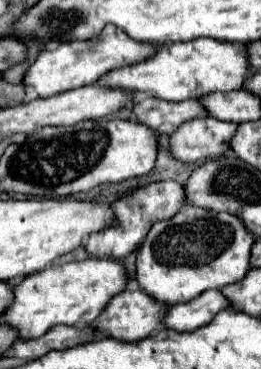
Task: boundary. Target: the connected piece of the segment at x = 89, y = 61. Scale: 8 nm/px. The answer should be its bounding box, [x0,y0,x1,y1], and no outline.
[23,25,155,97]

